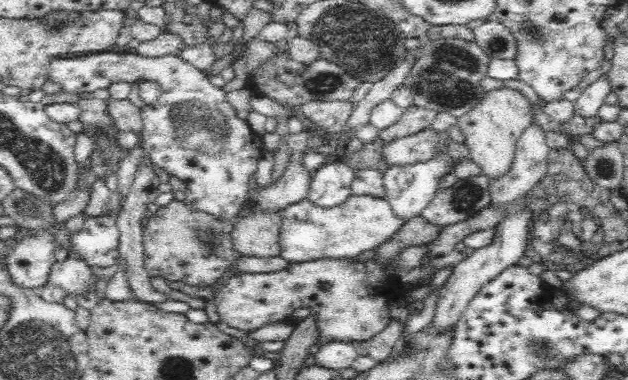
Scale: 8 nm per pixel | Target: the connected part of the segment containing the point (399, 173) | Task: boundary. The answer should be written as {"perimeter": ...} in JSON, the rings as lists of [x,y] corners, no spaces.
{"perimeter":[[[438,132],[438,135],[442,136],[443,140],[440,140],[440,144],[433,150],[432,156],[425,161],[420,161],[411,166],[396,165],[387,168],[383,174],[383,185],[385,188],[385,200],[388,201],[394,216],[397,216],[401,222],[410,222],[414,218],[421,216],[424,212],[424,208],[428,204],[432,204],[434,196],[440,189],[440,182],[446,174],[453,172],[454,167],[457,165],[460,159],[462,159],[454,148],[451,142],[447,144],[447,138],[449,134],[445,132]]]}

